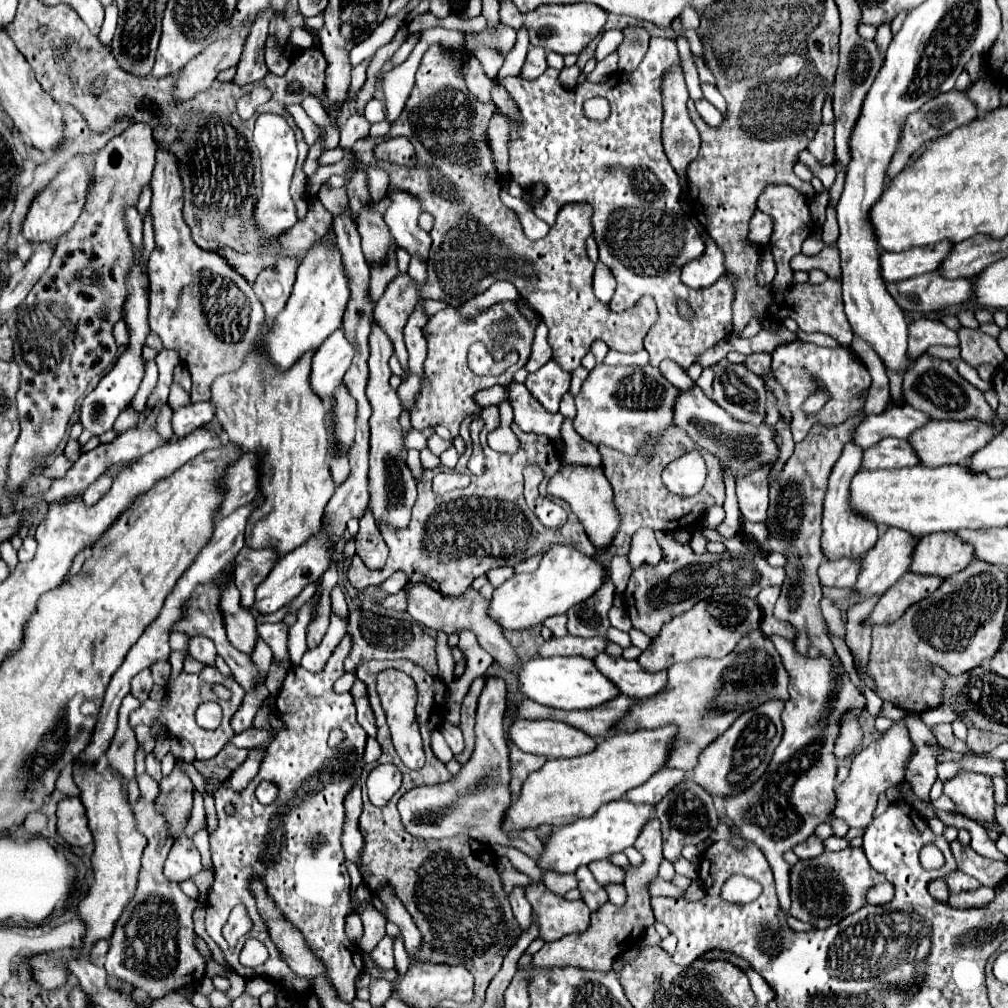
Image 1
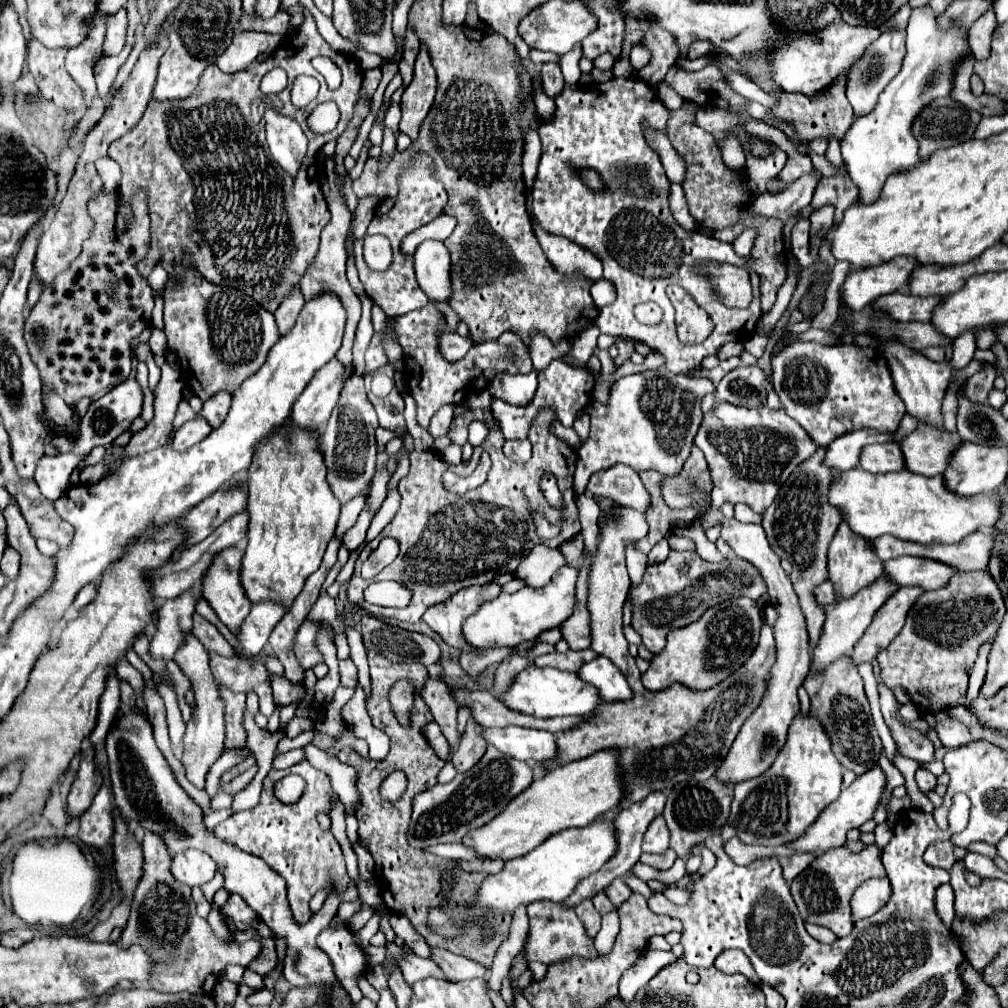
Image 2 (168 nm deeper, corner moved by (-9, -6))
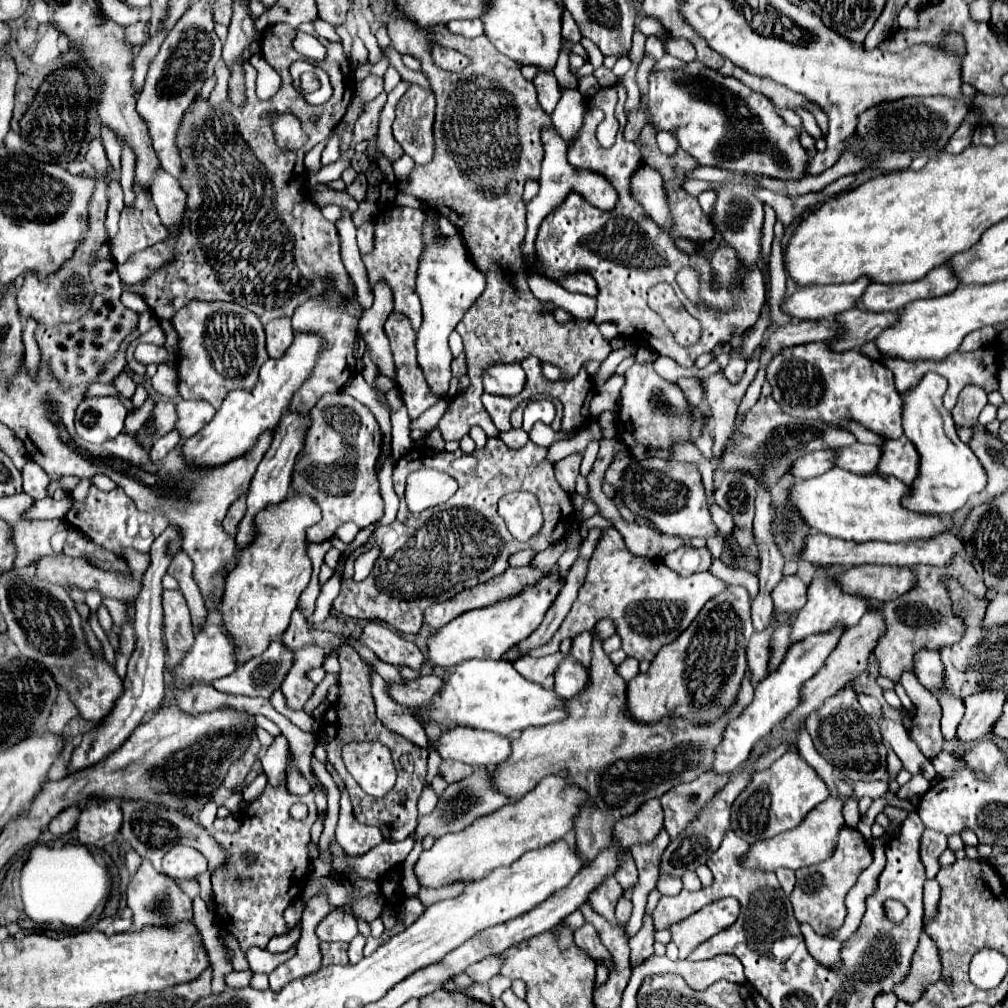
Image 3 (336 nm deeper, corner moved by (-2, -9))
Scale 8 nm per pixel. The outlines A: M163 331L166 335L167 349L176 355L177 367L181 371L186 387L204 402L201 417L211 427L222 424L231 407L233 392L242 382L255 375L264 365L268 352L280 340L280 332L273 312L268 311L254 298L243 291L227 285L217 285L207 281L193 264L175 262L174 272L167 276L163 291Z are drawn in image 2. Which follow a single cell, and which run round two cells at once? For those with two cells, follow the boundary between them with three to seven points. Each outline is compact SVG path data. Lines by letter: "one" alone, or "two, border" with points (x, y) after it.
A: two, border (232, 394), (227, 390), (218, 390), (204, 402)

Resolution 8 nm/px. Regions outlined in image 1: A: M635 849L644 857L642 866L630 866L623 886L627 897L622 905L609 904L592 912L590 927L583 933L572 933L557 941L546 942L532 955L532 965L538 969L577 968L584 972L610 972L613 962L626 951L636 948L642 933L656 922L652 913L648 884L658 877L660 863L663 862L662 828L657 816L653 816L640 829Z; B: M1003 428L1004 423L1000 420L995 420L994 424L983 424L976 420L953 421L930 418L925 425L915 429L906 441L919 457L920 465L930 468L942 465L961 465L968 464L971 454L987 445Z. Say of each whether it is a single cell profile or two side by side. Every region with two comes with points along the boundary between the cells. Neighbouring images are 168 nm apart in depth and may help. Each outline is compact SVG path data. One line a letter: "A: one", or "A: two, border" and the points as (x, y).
A: one
B: one

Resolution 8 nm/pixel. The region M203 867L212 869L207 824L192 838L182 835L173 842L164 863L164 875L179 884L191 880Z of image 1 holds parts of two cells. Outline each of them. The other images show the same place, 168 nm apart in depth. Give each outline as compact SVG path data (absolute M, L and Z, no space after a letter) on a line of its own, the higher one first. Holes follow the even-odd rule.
M204 824L202 829L198 829L196 833L194 833L192 840L195 847L197 847L197 849L200 851L202 858L202 866L204 868L212 869L212 860L210 853L210 843L208 839L207 824Z
M184 835L173 842L164 863L164 875L172 882L180 883L191 880L202 871L200 851L193 844L192 838Z

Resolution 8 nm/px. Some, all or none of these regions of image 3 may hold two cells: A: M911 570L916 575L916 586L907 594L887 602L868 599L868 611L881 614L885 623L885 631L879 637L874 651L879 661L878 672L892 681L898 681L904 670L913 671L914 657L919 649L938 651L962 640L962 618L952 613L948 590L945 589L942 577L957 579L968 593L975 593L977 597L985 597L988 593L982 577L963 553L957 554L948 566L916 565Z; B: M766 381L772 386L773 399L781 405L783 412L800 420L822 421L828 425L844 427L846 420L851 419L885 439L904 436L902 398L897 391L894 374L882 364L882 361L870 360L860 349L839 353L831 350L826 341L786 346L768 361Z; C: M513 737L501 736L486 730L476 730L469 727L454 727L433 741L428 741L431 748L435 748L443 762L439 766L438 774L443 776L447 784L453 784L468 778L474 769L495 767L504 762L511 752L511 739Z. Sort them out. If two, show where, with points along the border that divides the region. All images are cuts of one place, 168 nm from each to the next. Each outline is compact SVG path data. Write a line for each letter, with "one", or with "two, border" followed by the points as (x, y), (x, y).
A: one
B: one
C: two, border (443, 761), (445, 759), (458, 760), (470, 765), (473, 769)

